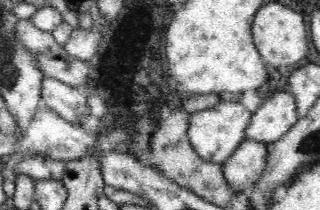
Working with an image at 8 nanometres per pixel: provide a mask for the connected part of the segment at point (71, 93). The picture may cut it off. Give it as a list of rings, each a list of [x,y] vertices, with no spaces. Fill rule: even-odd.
[[[53,76],[42,80],[41,101],[42,106],[52,108],[72,125],[80,125],[81,120],[90,114],[85,92]]]

